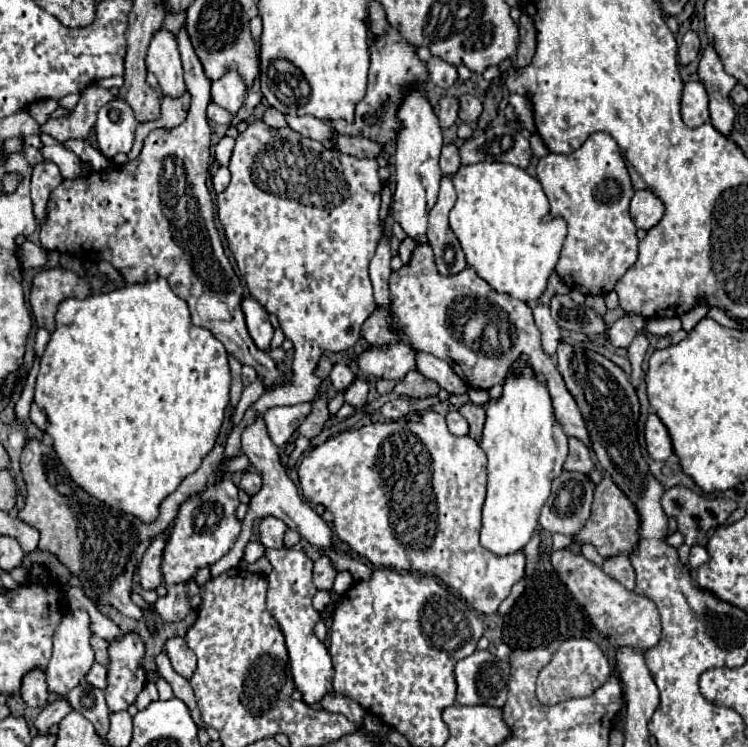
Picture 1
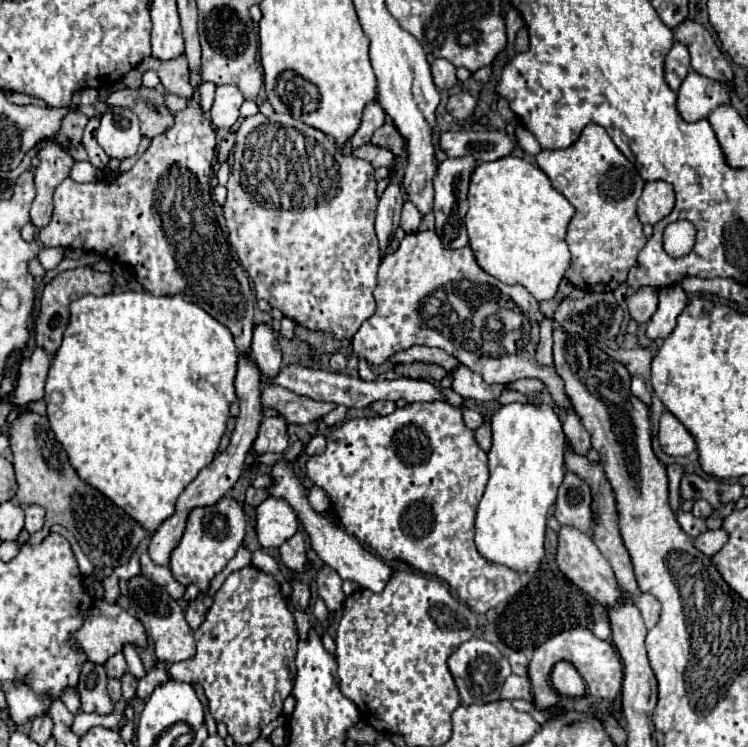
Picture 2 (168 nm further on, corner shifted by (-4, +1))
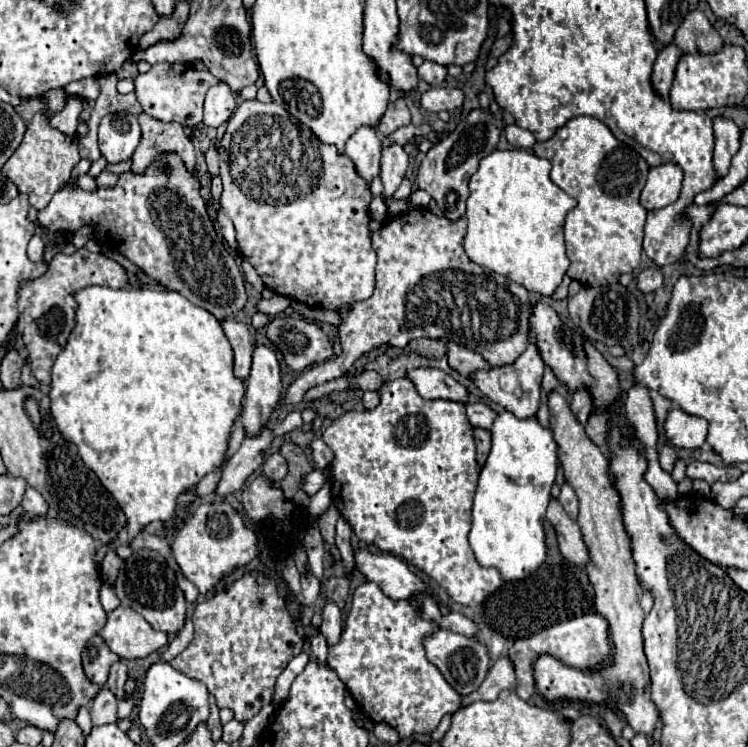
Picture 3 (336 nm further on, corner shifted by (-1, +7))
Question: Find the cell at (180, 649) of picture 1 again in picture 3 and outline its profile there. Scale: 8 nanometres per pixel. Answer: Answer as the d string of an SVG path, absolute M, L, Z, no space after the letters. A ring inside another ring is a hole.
M150 548L134 550L132 556L128 556L122 562L114 588L120 602L124 606L130 606L138 614L142 614L146 622L152 624L152 628L174 634L184 626L184 614L186 614L184 592L178 586L174 570L168 566L166 558L162 558L156 550L150 550Z

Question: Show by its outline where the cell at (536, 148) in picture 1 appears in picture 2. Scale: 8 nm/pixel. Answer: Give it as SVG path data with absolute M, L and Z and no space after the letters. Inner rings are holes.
M517 126L517 130L515 130L515 136L517 136L517 142L519 142L519 146L527 152L527 154L539 154L541 152L541 146L539 146L539 142L535 140L535 136L527 130L527 128L523 128L523 126Z

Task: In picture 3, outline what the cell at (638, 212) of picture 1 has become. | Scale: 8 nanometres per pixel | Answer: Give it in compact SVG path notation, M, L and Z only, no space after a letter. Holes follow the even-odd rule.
M662 164L650 170L646 186L640 196L640 204L646 210L664 208L678 200L682 188L682 168L678 164Z

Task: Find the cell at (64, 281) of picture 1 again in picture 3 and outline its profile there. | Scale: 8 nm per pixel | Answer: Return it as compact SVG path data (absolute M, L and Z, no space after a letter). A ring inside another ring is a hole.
M86 248L76 250L74 254L56 254L50 264L48 272L34 278L34 280L22 280L18 290L18 322L16 328L22 334L24 346L28 350L30 362L32 362L32 374L40 384L50 386L50 370L60 354L60 350L66 346L70 332L76 324L76 300L74 294L86 286L108 286L108 288L124 288L128 284L126 270L116 262L110 260L104 254L94 254Z

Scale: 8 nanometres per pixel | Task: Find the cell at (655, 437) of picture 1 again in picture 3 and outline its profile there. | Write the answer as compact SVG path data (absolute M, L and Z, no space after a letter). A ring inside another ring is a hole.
M674 406L666 418L666 436L676 448L696 450L706 442L708 422L700 416L686 414L682 408Z

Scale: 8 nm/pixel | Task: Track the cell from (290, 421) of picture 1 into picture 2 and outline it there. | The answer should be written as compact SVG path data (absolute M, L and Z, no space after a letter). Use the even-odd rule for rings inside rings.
M269 416L261 420L259 436L253 444L253 450L257 454L263 452L285 452L289 446L289 434L287 434L287 422L285 416Z

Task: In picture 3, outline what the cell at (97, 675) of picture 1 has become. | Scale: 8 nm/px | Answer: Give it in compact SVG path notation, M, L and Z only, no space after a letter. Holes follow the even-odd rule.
M104 686L98 692L96 700L92 702L90 716L92 716L94 726L104 726L104 724L116 722L116 696L108 690L108 686Z

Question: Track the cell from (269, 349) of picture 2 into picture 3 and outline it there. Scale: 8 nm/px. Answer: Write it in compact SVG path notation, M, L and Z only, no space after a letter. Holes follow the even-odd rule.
M266 346L254 348L252 370L246 380L246 398L240 422L246 438L254 438L270 420L282 394L282 380L276 354Z

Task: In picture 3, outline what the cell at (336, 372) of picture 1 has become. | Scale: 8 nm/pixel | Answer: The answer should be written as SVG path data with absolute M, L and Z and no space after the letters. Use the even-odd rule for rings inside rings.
M278 314L266 324L266 336L282 352L284 362L298 372L312 364L320 364L334 354L332 342L322 328L304 318Z

